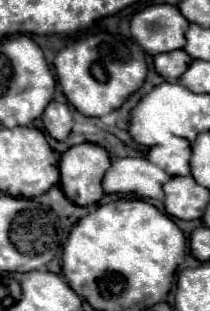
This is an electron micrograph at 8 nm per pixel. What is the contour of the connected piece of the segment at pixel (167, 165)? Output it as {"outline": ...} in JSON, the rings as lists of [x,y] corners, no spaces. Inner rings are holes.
{"outline":[[[172,137],[168,143],[150,147],[146,159],[162,167],[168,175],[190,175],[190,141],[182,137]]]}

